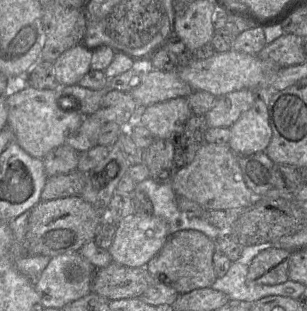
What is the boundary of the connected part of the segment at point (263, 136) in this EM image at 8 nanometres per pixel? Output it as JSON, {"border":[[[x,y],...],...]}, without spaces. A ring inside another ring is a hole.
{"border":[[[257,96],[253,106],[229,130],[228,146],[235,154],[265,152],[272,136],[266,96]]]}

